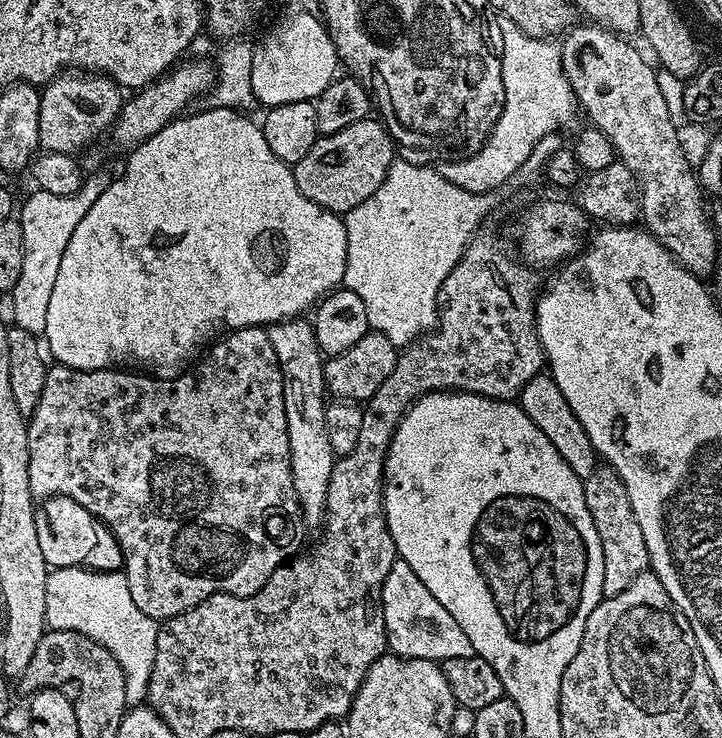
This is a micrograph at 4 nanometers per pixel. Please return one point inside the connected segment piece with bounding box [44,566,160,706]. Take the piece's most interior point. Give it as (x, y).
(98, 605)

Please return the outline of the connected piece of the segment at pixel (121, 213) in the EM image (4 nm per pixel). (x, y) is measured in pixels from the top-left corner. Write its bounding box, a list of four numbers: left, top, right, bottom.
[42,106,346,380]

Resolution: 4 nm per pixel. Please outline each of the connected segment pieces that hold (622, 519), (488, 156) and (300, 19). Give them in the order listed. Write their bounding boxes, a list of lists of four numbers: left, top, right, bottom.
[[584,466,649,596],[438,16,578,192],[250,8,338,107]]

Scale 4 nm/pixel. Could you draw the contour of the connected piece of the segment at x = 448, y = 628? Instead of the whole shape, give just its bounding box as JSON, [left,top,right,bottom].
[378,558,473,662]

